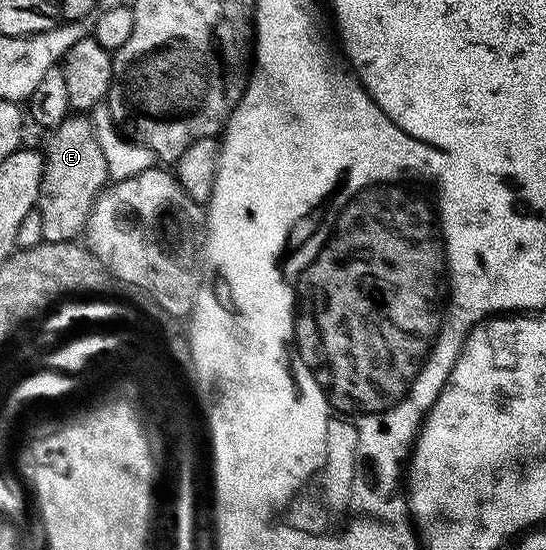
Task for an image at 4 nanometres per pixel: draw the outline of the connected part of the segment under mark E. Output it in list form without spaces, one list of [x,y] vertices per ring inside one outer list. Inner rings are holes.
[[[70,117],[48,132],[49,140],[43,146],[45,172],[41,177],[41,192],[35,210],[43,217],[43,240],[46,243],[71,243],[82,238],[89,223],[93,202],[110,182],[107,157],[99,149],[99,141],[93,136],[93,125],[88,118]]]

